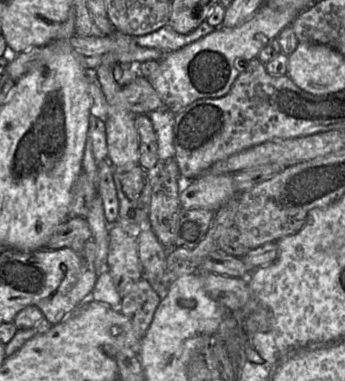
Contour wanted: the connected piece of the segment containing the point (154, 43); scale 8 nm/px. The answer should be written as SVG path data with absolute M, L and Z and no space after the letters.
M206 20L188 34L177 33L169 24L166 24L155 32L134 36L132 39L142 47L156 48L167 54L199 40L213 30L214 28Z

